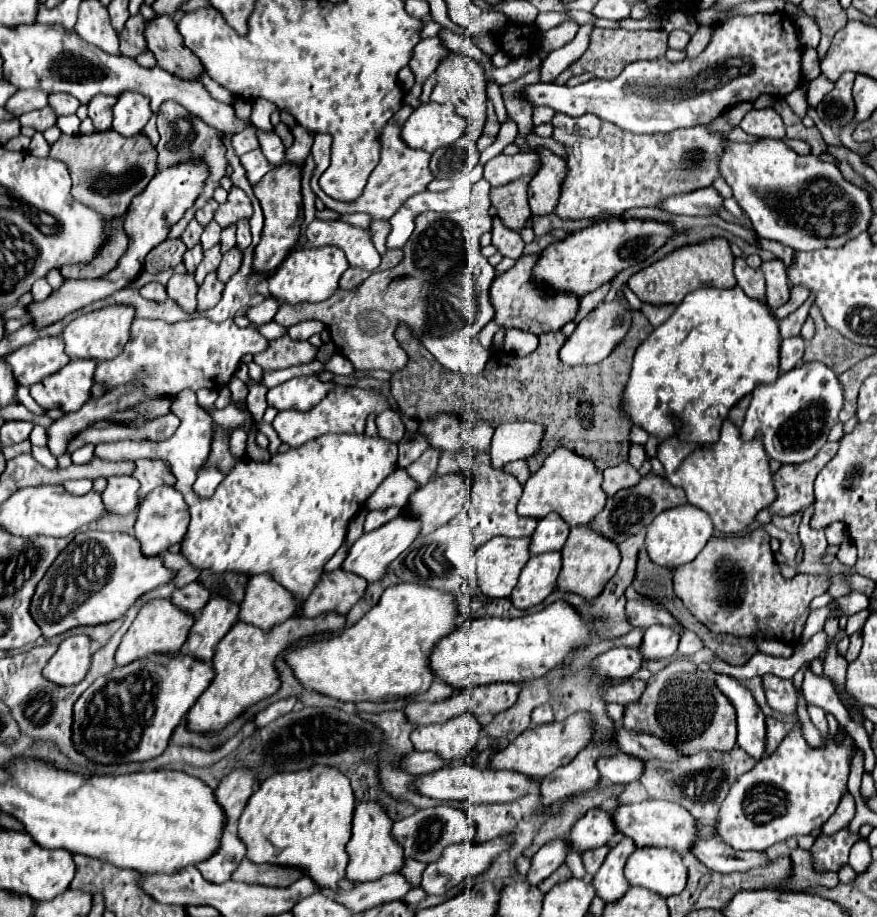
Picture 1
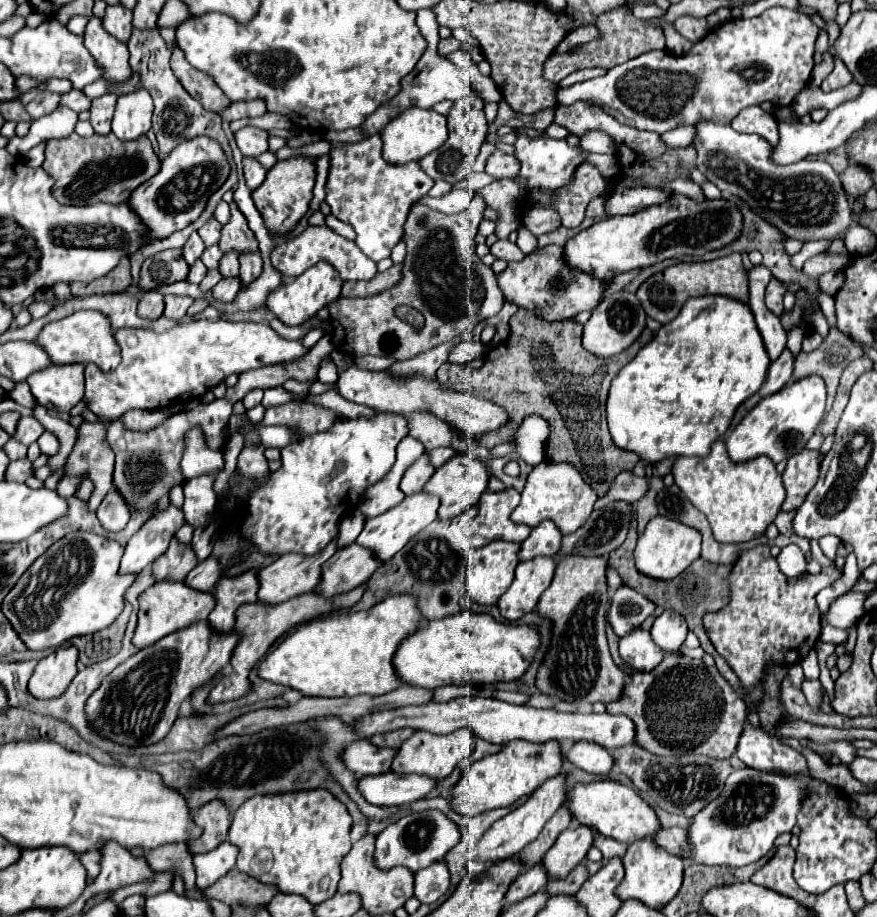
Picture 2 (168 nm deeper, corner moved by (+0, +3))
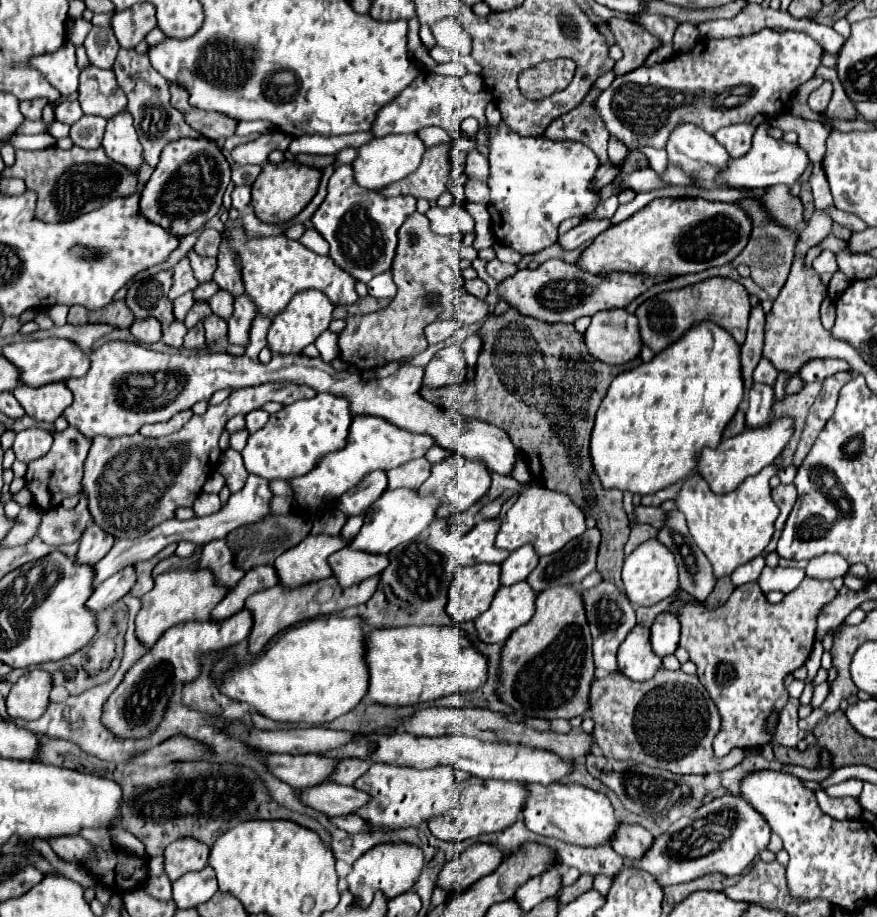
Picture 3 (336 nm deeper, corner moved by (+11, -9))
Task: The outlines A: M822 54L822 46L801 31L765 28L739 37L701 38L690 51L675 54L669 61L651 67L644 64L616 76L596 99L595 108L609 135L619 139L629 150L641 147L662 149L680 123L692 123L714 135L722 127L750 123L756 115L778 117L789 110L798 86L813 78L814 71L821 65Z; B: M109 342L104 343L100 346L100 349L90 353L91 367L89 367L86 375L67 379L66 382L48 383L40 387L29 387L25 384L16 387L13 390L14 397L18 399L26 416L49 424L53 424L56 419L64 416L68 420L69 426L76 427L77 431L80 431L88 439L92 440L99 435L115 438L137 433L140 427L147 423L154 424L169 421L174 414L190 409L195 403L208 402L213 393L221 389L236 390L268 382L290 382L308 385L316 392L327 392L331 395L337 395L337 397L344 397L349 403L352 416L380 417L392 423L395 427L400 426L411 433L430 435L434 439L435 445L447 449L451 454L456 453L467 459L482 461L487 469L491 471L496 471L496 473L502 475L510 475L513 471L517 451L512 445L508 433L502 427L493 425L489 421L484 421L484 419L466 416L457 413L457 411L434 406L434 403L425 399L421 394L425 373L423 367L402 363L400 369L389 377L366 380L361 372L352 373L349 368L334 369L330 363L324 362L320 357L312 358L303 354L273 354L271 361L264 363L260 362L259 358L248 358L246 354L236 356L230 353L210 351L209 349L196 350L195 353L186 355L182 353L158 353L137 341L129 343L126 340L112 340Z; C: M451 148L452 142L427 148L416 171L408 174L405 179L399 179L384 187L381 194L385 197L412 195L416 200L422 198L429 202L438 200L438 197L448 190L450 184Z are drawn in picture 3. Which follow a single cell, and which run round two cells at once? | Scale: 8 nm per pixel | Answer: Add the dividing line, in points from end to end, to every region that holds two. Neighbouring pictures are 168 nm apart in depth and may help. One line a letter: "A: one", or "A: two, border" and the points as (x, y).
A: one
B: two, border (65, 382), (65, 386), (72, 393), (72, 399), (62, 411), (63, 415)
C: one

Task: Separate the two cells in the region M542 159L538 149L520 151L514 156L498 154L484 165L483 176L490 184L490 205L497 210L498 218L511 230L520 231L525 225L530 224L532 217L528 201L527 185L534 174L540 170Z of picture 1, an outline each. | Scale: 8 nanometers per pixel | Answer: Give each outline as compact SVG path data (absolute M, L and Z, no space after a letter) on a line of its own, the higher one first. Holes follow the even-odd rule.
M538 149L520 151L514 156L498 154L484 165L483 176L489 181L490 187L506 186L520 177L531 176L540 170L542 159Z
M531 176L520 177L506 186L490 187L490 205L497 210L498 218L511 230L520 231L530 224L532 217L528 201L527 185Z

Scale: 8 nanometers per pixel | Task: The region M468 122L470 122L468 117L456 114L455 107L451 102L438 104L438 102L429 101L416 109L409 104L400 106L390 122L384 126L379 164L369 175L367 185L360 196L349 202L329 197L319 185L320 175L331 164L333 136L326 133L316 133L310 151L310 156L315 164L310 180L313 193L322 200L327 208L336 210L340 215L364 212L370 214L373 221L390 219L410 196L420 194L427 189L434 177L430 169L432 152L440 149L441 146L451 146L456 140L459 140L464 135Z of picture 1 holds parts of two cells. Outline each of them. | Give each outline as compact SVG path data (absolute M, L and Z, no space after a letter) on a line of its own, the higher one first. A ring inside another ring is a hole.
M429 101L416 108L403 125L402 138L410 148L435 152L464 135L470 119L456 114L453 103Z
M403 104L398 108L398 112L390 119L390 122L387 122L387 125L384 126L381 138L382 148L379 164L377 164L375 170L369 175L367 185L365 185L365 189L360 196L358 196L356 200L349 202L339 201L333 199L333 197L329 197L329 195L323 191L321 185L319 185L320 175L323 174L323 171L327 170L328 166L331 164L330 156L333 146L333 136L326 133L316 133L310 151L310 156L312 156L315 164L315 168L312 169L310 185L313 193L322 200L327 208L336 210L340 215L364 212L370 214L373 221L376 219L390 219L410 196L420 194L420 192L424 192L425 189L427 189L427 186L432 182L434 177L430 169L432 153L410 148L402 138L403 125L414 111L415 108L413 108L413 106Z

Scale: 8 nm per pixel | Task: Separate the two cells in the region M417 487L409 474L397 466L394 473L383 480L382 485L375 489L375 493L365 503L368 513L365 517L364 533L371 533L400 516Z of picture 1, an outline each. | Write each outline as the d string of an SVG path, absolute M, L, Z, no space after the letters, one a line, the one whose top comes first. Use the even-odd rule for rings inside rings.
M396 467L394 473L383 480L382 485L375 489L375 493L365 503L368 511L385 510L391 507L405 510L411 494L414 494L418 485L404 469Z
M396 507L385 510L368 511L367 517L365 517L364 533L371 533L373 530L379 529L379 527L383 526L386 522L400 516L400 513L403 511L404 510Z

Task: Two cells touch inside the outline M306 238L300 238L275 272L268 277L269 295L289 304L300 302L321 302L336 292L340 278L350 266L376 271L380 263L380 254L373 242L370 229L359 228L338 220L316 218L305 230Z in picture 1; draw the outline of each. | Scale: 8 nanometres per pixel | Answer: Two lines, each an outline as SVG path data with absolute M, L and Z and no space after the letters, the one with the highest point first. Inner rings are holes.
M316 218L305 230L308 245L324 246L327 243L342 247L350 266L376 271L380 263L380 254L373 242L370 229L359 228L338 220Z
M300 238L275 272L268 277L269 295L289 304L300 302L321 302L336 292L340 278L350 267L342 247L327 243L324 246L308 245L306 238Z

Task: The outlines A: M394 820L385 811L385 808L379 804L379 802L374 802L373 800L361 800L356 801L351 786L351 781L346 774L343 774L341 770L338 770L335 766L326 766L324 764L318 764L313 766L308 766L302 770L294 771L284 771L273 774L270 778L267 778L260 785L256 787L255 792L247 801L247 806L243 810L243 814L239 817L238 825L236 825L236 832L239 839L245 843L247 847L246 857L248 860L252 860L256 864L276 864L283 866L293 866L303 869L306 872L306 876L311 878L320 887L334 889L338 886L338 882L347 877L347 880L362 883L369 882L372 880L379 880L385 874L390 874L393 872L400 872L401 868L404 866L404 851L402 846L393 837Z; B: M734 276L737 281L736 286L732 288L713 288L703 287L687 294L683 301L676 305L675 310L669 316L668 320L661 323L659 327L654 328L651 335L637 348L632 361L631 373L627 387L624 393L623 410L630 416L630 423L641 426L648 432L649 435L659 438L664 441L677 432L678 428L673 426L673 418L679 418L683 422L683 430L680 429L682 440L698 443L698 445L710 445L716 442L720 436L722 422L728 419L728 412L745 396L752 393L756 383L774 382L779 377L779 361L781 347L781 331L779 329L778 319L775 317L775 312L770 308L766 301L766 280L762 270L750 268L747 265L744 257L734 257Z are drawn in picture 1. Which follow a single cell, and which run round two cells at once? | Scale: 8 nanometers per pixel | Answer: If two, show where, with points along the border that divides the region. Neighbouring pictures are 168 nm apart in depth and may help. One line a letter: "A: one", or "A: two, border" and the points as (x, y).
A: two, border (357, 802), (351, 821), (351, 834), (345, 848), (348, 854), (346, 876)
B: two, border (737, 285), (751, 297), (765, 300)

